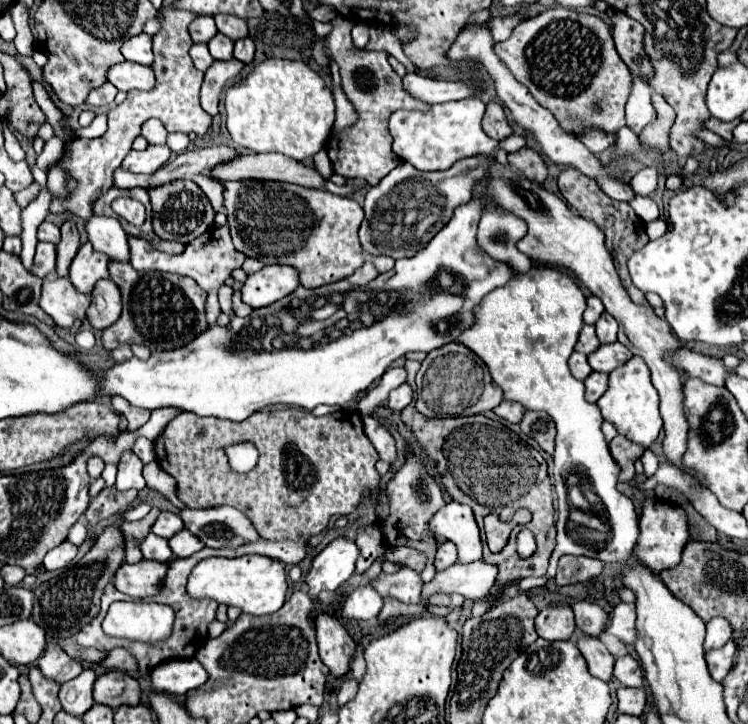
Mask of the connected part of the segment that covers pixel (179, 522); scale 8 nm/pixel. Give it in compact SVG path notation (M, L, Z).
M163 511L163 513L157 517L157 521L155 521L155 525L153 525L151 531L157 533L159 537L171 539L173 533L179 533L183 527L185 527L185 525L183 525L183 519L181 519L177 513Z

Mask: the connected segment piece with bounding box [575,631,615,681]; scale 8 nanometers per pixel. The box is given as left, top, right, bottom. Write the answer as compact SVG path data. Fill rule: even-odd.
M577 631L575 645L581 651L581 655L585 657L589 673L603 679L603 681L609 681L613 675L615 657L607 651L607 647L599 641L599 637L589 637L589 635Z

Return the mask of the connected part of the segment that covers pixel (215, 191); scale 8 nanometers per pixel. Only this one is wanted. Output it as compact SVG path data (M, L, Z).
M201 174L195 175L193 181L195 181L195 183L203 189L203 193L209 197L209 201L211 201L215 213L225 211L225 205L223 205L223 193L225 193L225 187L223 187L223 185L219 185L219 183L215 183L215 181L211 181L211 179L207 179L205 175Z

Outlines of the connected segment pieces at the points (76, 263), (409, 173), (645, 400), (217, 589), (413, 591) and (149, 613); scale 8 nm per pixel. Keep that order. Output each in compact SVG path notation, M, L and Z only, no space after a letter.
M85 243L79 247L79 251L69 267L69 279L79 293L89 295L93 291L97 279L109 277L107 265L109 265L109 259L105 255L97 253L91 243Z
M469 157L457 161L451 169L447 171L419 171L407 161L399 163L389 175L385 175L375 187L371 187L365 195L365 219L359 229L359 239L363 245L363 251L367 255L389 255L393 259L403 259L403 257L413 257L413 253L421 251L453 217L453 211L459 205L465 205L471 195L477 179L481 179L489 167L491 157Z
M641 357L629 359L625 365L617 367L609 375L609 389L607 393L597 401L601 415L605 421L613 423L619 435L627 437L633 443L649 447L663 429L663 419L659 413L659 395L653 383L649 381L649 369L641 361Z
M243 555L235 559L207 557L191 571L187 591L191 597L215 599L217 603L239 607L249 615L271 615L285 603L287 575L283 563L263 555Z
M401 567L397 573L381 573L369 583L381 597L391 597L401 603L419 603L423 579L411 567Z
M117 601L103 619L103 631L109 637L155 645L169 639L173 623L175 613L169 605Z

